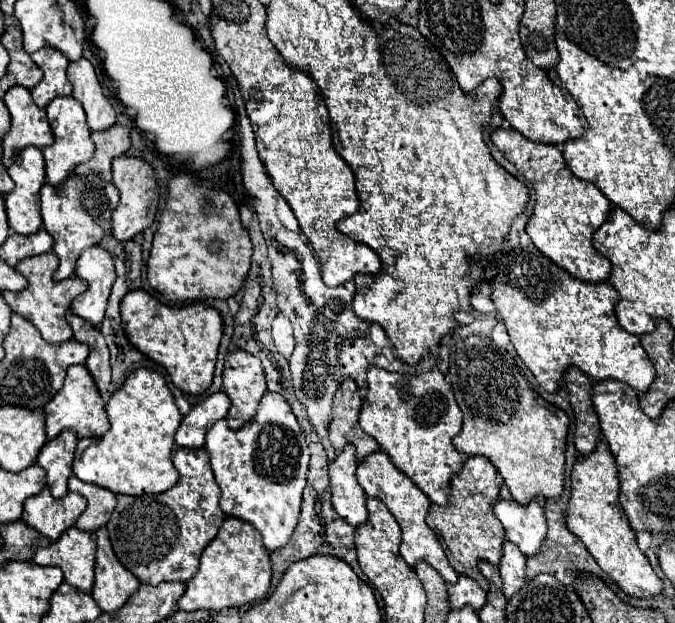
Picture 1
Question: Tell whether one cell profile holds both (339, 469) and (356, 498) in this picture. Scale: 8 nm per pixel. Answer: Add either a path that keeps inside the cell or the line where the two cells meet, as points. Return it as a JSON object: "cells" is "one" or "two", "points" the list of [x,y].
{"cells":"one","points":[[347,484]]}

